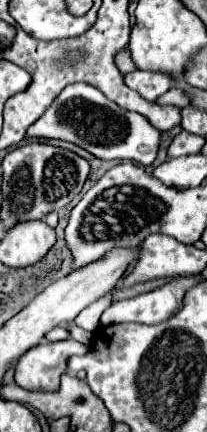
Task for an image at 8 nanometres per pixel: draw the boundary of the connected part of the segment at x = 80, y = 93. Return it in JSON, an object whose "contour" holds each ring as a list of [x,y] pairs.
{"contour":[[[86,83],[68,85],[46,113],[28,127],[26,137],[62,139],[86,149],[98,159],[130,159],[142,165],[150,165],[156,159],[160,143],[160,131],[156,131],[142,115],[122,111],[116,103],[110,103],[102,91]]]}

